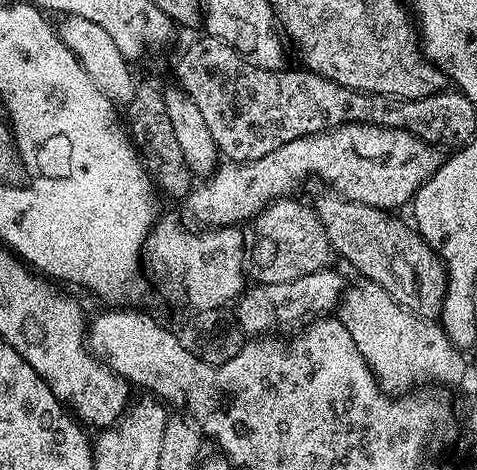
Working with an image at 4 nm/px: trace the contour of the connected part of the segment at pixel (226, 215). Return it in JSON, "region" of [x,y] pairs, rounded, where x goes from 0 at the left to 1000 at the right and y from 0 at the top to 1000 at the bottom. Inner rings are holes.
{"region":[[[725,260],[719,268],[698,268],[696,274],[673,277],[667,285],[644,285],[625,298],[608,298],[591,306],[591,315],[574,315],[574,323],[558,323],[558,332],[530,345],[472,343],[444,364],[442,377],[394,406],[382,430],[386,447],[407,470],[421,472],[417,479],[428,485],[512,477],[535,464],[564,430],[618,415],[629,387],[644,379],[665,379],[715,421],[757,430],[795,447],[836,449],[836,438],[853,440],[872,415],[872,402],[931,347],[933,330],[922,328],[920,309],[885,300],[862,274],[828,277],[822,268],[788,266],[797,264]]]}

